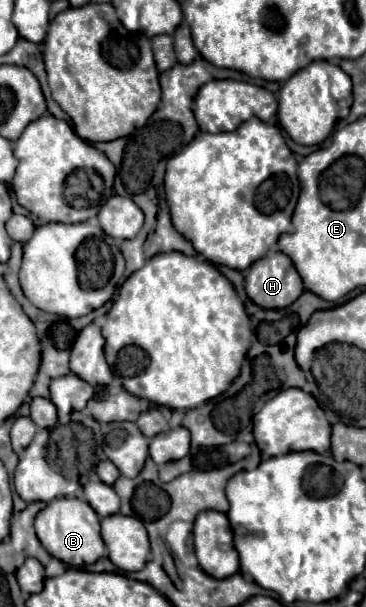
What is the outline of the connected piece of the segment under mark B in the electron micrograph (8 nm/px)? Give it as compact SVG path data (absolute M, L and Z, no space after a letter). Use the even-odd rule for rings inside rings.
M57 498L49 502L35 518L35 532L43 548L69 566L87 566L107 556L107 548L99 534L97 512L79 498Z

